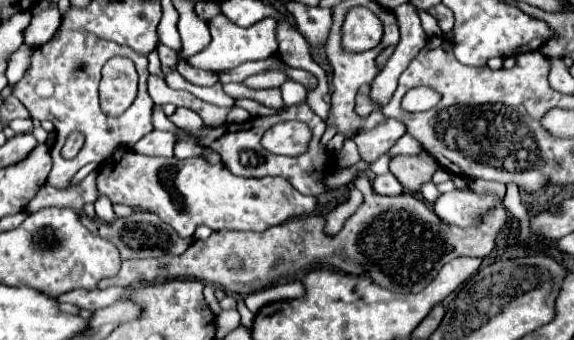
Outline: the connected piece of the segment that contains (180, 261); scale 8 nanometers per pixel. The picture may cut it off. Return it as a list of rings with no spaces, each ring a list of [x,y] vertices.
[[[357,177],[354,180],[356,188],[362,189],[364,203],[356,209],[356,213],[346,221],[344,229],[328,237],[322,233],[322,217],[320,215],[308,215],[308,217],[296,217],[294,221],[286,221],[282,225],[274,225],[262,233],[256,231],[214,231],[206,243],[204,241],[194,241],[182,255],[162,255],[154,259],[130,259],[122,261],[122,269],[116,277],[106,279],[106,285],[142,285],[152,283],[152,281],[166,281],[166,279],[198,279],[204,283],[216,283],[222,285],[226,291],[236,293],[236,295],[248,295],[266,289],[268,285],[276,283],[280,277],[294,277],[296,273],[312,267],[312,265],[324,265],[324,267],[334,267],[342,273],[350,275],[366,275],[380,287],[386,287],[396,293],[418,293],[422,291],[454,257],[486,257],[494,249],[494,241],[500,235],[500,231],[506,225],[506,209],[499,203],[490,215],[486,215],[484,223],[478,227],[456,227],[450,225],[438,215],[434,215],[434,209],[422,201],[420,197],[414,195],[398,195],[398,197],[384,197],[378,195],[372,187],[371,181],[367,177]]]

